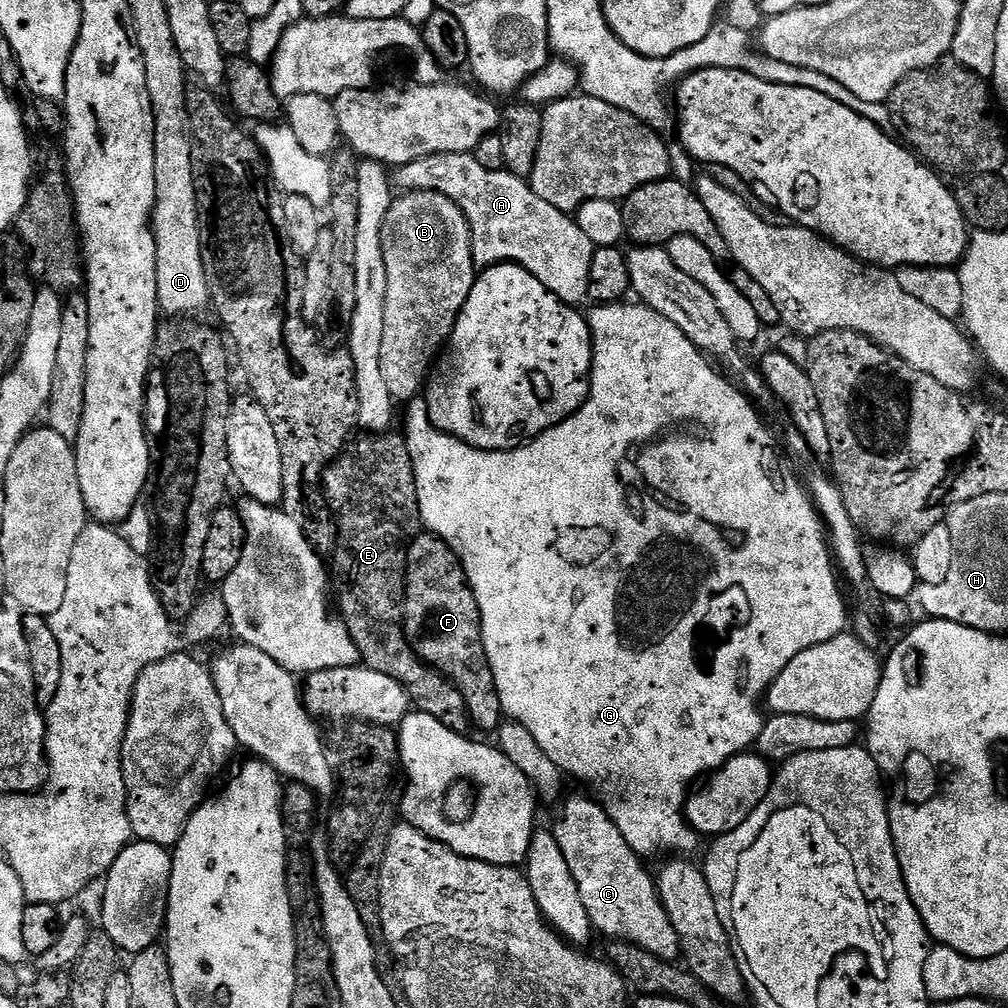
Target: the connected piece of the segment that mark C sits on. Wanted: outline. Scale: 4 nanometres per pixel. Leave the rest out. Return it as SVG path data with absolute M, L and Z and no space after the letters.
M572 796L559 805L560 817L550 831L566 858L566 866L570 866L574 882L578 882L578 894L586 914L590 914L593 929L599 935L601 932L612 936L608 938L638 946L660 960L675 961L680 956L680 939L656 893L653 875L644 869L645 861L622 838L622 830L614 826L604 807L584 796Z

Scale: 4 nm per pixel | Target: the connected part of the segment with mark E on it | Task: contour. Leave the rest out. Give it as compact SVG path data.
M364 434L361 440L353 439L351 443L345 447L344 451L329 464L324 471L324 483L322 485L324 496L328 499L328 505L332 511L332 515L336 518L336 546L331 553L330 572L334 577L334 596L340 599L339 619L344 621L346 630L350 634L350 638L354 638L354 646L358 646L360 651L360 659L363 667L370 670L378 670L378 674L386 674L386 678L394 678L394 682L401 684L406 690L411 707L417 712L425 712L430 714L430 718L438 718L438 722L442 722L442 726L446 726L455 732L467 733L473 727L472 719L468 717L468 707L460 693L452 681L440 673L435 672L429 664L419 660L416 652L408 644L408 639L404 633L404 579L406 578L406 570L408 569L408 545L421 535L422 521L420 518L420 503L418 502L418 490L416 489L416 479L414 478L414 466L412 459L408 453L408 441L403 435L396 434Z

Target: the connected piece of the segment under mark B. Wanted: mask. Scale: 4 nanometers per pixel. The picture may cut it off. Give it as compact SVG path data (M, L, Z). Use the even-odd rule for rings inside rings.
M404 192L403 194L397 195L392 201L392 205L389 208L389 213L386 214L385 224L382 226L382 258L386 258L386 327L382 330L382 379L386 382L386 390L390 390L393 401L400 402L400 400L408 400L404 402L412 402L416 395L421 395L422 389L425 387L426 381L434 367L434 361L439 357L442 349L447 345L448 337L451 336L454 326L456 325L456 319L458 314L462 310L462 306L466 306L466 298L470 298L470 290L474 286L476 277L478 275L478 266L472 261L472 241L470 239L470 233L468 230L468 222L465 220L460 208L457 207L456 203L446 198L440 192Z

